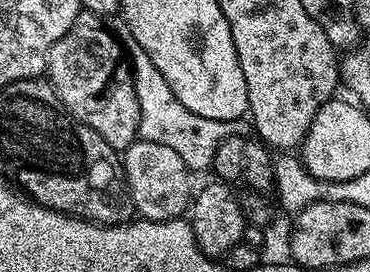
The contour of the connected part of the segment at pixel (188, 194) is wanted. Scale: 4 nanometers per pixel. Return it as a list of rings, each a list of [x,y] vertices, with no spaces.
[[[138,139],[122,151],[122,164],[132,208],[143,220],[175,221],[189,212],[194,196],[194,188],[188,182],[190,171],[171,147]]]

